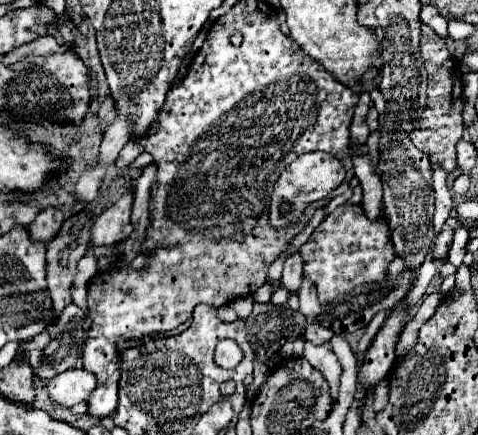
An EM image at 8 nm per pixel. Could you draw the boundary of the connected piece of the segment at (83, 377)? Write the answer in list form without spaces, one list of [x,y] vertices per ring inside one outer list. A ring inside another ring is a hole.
[[[68,369],[66,373],[50,379],[46,383],[46,391],[52,403],[62,407],[74,407],[76,403],[86,401],[86,397],[94,391],[94,375],[84,369]]]

